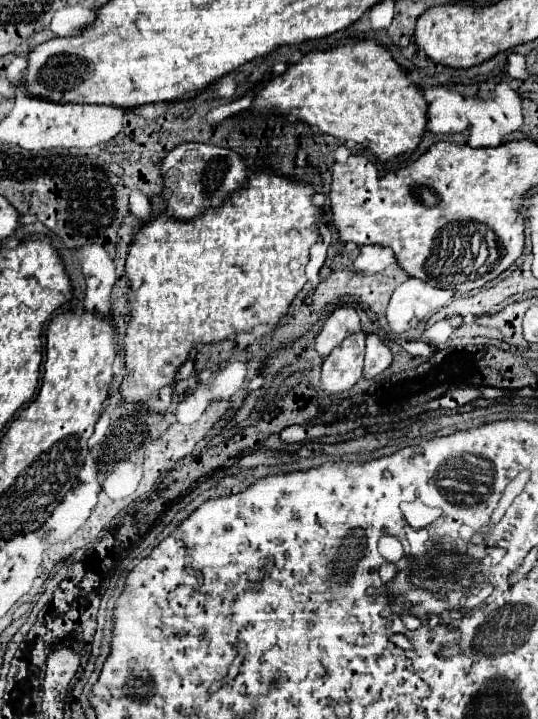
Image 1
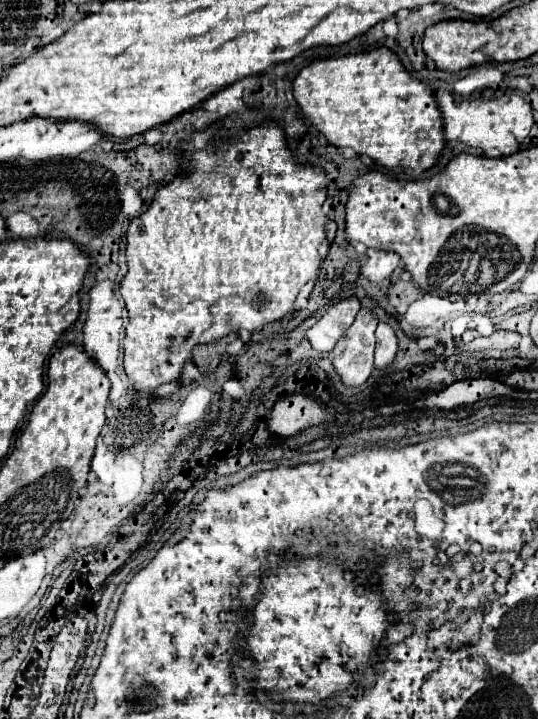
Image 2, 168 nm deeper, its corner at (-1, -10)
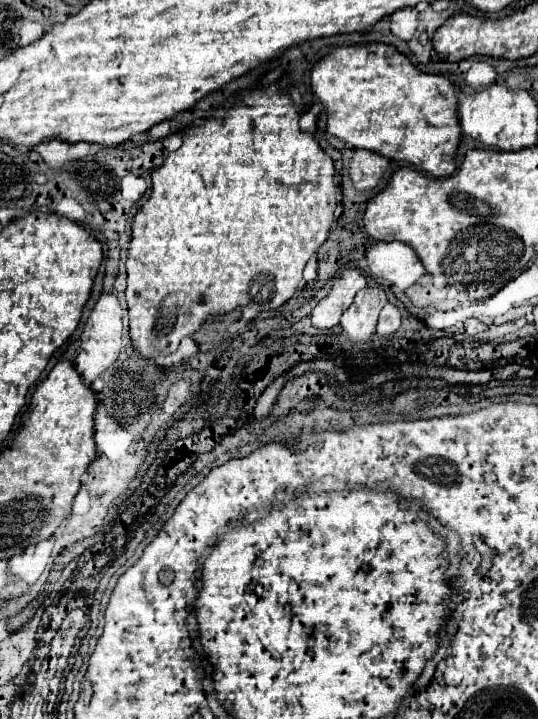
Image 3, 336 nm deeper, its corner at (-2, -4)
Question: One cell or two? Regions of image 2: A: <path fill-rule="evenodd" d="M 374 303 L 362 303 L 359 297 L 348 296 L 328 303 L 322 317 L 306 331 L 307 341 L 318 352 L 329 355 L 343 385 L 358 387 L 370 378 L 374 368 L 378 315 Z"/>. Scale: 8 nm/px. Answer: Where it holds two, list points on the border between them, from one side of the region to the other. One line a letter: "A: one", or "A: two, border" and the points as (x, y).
A: two, border (363, 304), (343, 335), (335, 343), (329, 355)

